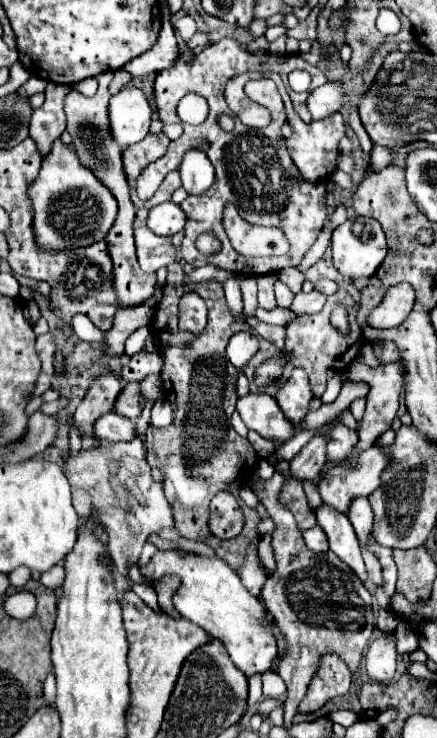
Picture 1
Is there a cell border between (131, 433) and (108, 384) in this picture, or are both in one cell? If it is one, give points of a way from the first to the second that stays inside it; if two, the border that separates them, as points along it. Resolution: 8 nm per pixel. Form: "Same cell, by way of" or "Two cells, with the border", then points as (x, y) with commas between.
Two cells, with the border (96, 438), (94, 426), (96, 425), (98, 418), (101, 418), (106, 414), (114, 412)

